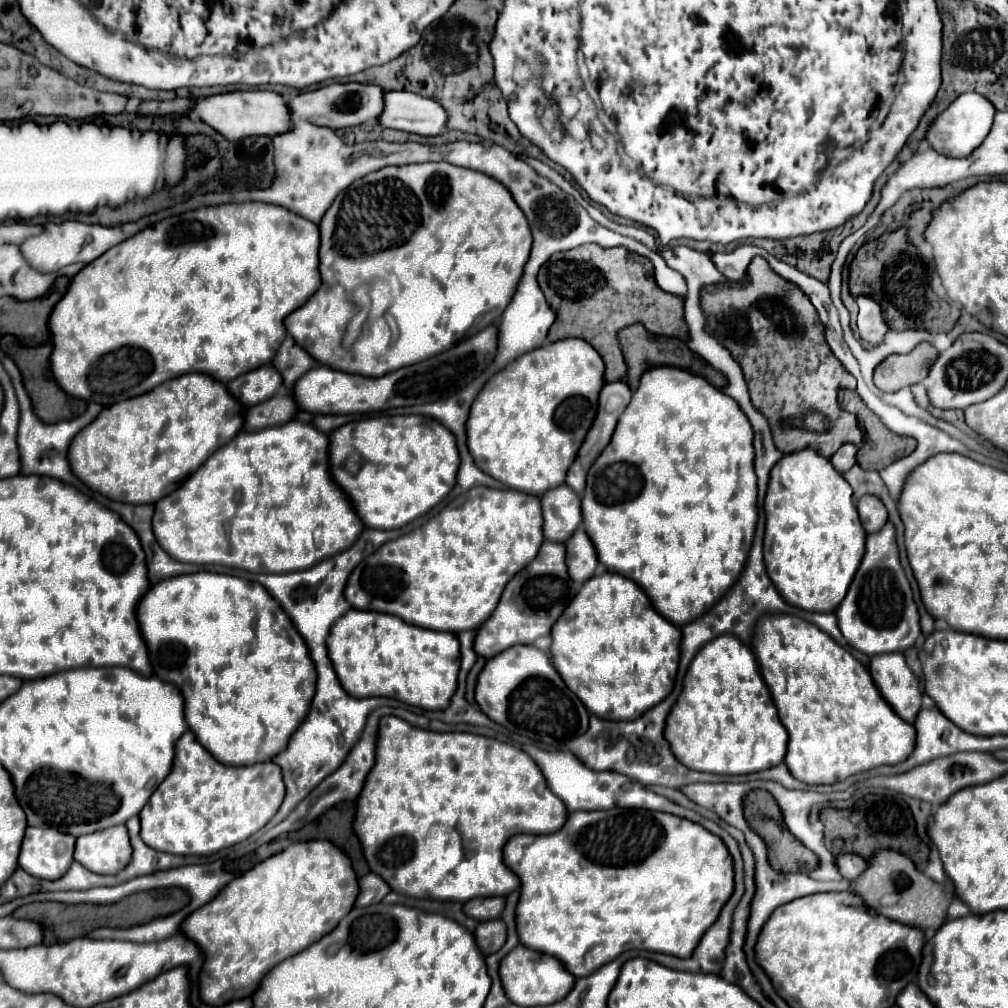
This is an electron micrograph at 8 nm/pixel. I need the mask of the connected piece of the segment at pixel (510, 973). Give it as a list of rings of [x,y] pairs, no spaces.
[[[516,946],[516,950],[512,950],[500,962],[500,978],[504,982],[504,990],[508,992],[508,998],[512,998],[512,1002],[520,1006],[554,1004],[566,998],[572,986],[576,984],[576,978],[564,968],[564,964],[558,958],[530,950],[526,946]]]

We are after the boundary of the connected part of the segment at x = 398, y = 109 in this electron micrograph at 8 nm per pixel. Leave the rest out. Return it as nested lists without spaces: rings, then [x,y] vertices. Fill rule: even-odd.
[[[384,92],[384,110],[378,116],[384,128],[436,136],[444,130],[444,108],[430,98],[412,92]]]

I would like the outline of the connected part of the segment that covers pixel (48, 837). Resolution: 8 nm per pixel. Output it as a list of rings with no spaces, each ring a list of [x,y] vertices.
[[[26,828],[20,868],[42,880],[58,880],[74,862],[74,842],[52,828]]]

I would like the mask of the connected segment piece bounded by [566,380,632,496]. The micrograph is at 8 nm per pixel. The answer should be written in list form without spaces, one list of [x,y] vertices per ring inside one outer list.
[[[608,382],[600,394],[600,410],[596,416],[592,428],[590,428],[584,446],[576,458],[576,464],[572,464],[572,470],[568,472],[568,486],[582,496],[584,486],[586,486],[586,474],[590,470],[590,466],[596,462],[596,458],[600,456],[600,450],[608,445],[612,434],[620,418],[620,414],[624,412],[624,408],[628,406],[632,398],[630,386],[626,382]]]

